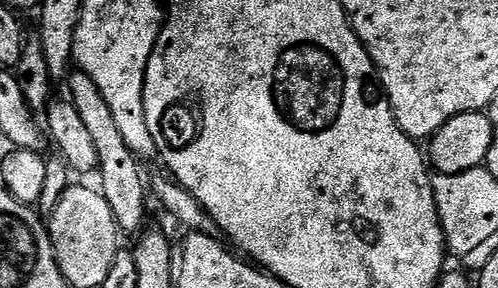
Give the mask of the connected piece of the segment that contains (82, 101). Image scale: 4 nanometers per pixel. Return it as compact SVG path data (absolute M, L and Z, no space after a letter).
M74 70L69 73L70 82L69 99L76 106L80 114L80 119L84 121L84 126L90 131L92 142L96 142L98 154L97 175L102 175L102 185L100 191L102 197L108 202L112 210L114 219L118 222L118 227L123 233L143 231L142 223L146 220L146 192L148 196L148 184L142 181L142 168L139 159L124 142L120 134L119 127L116 126L116 117L112 114L111 107L104 100L104 94L88 78L88 74L81 70Z

